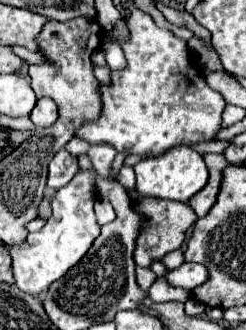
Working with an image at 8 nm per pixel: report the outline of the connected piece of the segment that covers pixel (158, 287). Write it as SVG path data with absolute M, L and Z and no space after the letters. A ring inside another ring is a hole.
M158 277L152 287L148 289L148 295L152 297L152 301L156 303L162 303L162 301L182 301L186 303L190 299L190 293L186 293L184 289L180 287L172 287L166 277Z

